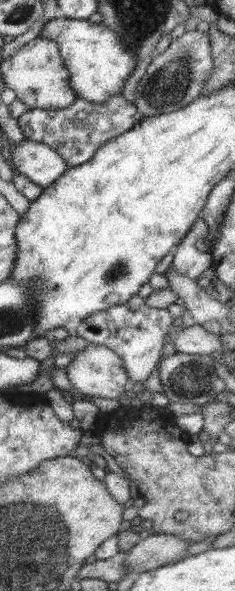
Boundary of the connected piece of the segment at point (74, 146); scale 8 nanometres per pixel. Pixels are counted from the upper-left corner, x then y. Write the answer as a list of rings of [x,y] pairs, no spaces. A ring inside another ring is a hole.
[[[114,93],[101,103],[76,98],[61,109],[29,109],[18,117],[17,126],[24,139],[48,146],[64,160],[68,168],[72,168],[91,160],[102,144],[130,130],[142,117],[132,103]]]

